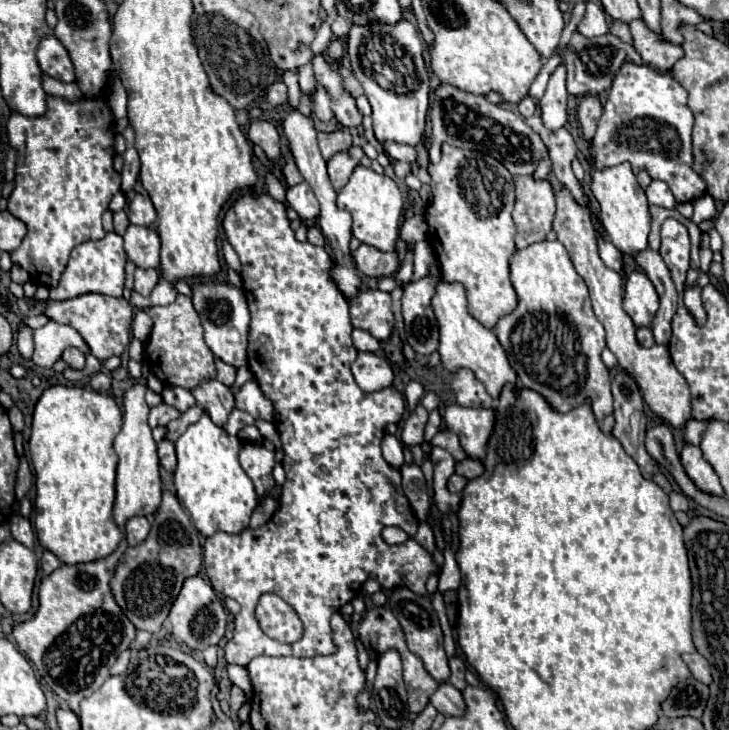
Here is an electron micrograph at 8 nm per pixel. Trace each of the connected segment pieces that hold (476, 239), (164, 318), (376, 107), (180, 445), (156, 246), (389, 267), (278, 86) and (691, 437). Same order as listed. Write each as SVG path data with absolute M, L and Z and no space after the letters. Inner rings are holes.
M442 144L442 158L438 164L430 164L428 172L432 176L430 188L434 196L424 214L428 222L426 240L436 254L436 260L442 270L442 280L462 284L466 290L470 314L478 322L482 322L482 326L492 330L498 324L498 320L510 314L518 304L518 296L510 282L510 272L508 272L508 260L516 252L514 222L512 222L514 180L498 160L476 150L462 150L448 144Z
M178 294L178 298L168 306L152 306L148 308L148 316L152 318L154 326L148 340L144 342L142 362L164 386L180 386L186 390L194 390L194 386L216 378L216 358L204 342L202 320L198 318L198 312L194 310L188 296Z
M402 20L394 26L350 26L346 50L352 62L352 72L360 80L364 94L372 106L374 134L378 142L398 142L416 146L424 140L426 132L426 114L428 114L428 94L430 94L430 76L422 58L424 46L418 34L418 28L410 22ZM378 36L382 44L388 46L384 52L376 52L380 56L376 62L362 62L358 48L368 40ZM376 80L390 80L392 86L382 88Z
M204 414L196 424L190 424L188 430L176 440L176 494L182 506L190 512L196 530L204 536L212 536L216 530L240 534L248 528L250 514L258 506L254 482L238 462L240 448L240 440L236 436L228 436L224 428L218 428L208 414Z
M130 224L124 234L124 250L138 268L160 266L160 236L154 228Z
M360 244L360 248L352 254L356 268L364 276L372 278L382 278L382 276L392 276L398 268L398 254L396 252L380 252L374 246Z
M274 82L274 86L270 86L268 94L266 94L266 100L272 104L272 106L280 106L286 102L286 84L284 82Z
M692 418L688 424L686 424L686 442L690 442L690 444L700 444L700 440L702 440L702 434L704 434L704 430L706 430L706 426L712 422L712 418L708 418L708 420L696 420L696 418Z

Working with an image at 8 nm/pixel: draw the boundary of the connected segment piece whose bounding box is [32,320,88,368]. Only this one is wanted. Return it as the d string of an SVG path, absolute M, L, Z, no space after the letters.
M50 320L46 326L34 330L32 362L42 368L52 368L52 364L62 356L62 350L68 346L76 346L84 354L88 354L86 342L72 326Z

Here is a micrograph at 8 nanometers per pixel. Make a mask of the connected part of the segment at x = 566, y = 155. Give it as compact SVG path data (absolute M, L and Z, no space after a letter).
M534 112L526 124L536 130L546 148L548 148L548 154L550 154L550 160L552 160L552 172L556 176L556 180L566 186L566 190L570 192L570 196L586 208L584 204L584 190L582 190L582 184L576 180L572 168L570 168L570 162L576 158L576 144L570 136L570 132L566 128L562 130L554 130L554 134L550 134L550 130L546 130L546 126L542 126L542 118L538 118L538 112Z

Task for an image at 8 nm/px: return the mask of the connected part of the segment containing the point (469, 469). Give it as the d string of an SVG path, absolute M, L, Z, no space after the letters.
M466 458L466 460L458 462L458 464L456 464L456 472L462 474L464 478L468 478L468 480L478 478L478 474L484 474L482 462L480 462L480 460L474 460L474 458Z

